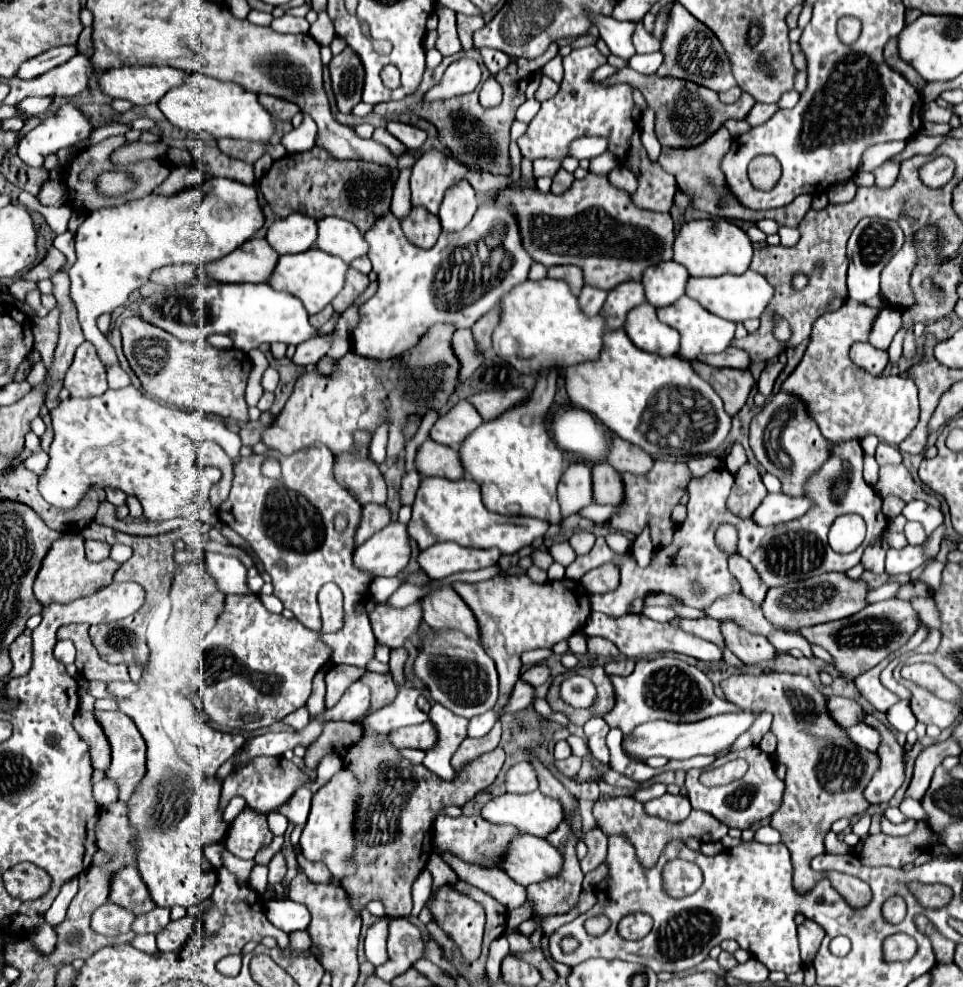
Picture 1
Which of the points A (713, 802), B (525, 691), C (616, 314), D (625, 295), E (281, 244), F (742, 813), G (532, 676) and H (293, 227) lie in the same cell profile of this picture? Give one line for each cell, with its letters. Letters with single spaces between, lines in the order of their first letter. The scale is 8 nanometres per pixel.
A F
B
C D
E H
G

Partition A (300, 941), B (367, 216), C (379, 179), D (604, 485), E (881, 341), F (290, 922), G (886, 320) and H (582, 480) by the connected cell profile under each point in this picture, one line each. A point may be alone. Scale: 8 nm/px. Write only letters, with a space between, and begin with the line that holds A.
A
B C
D
E G
F
H

